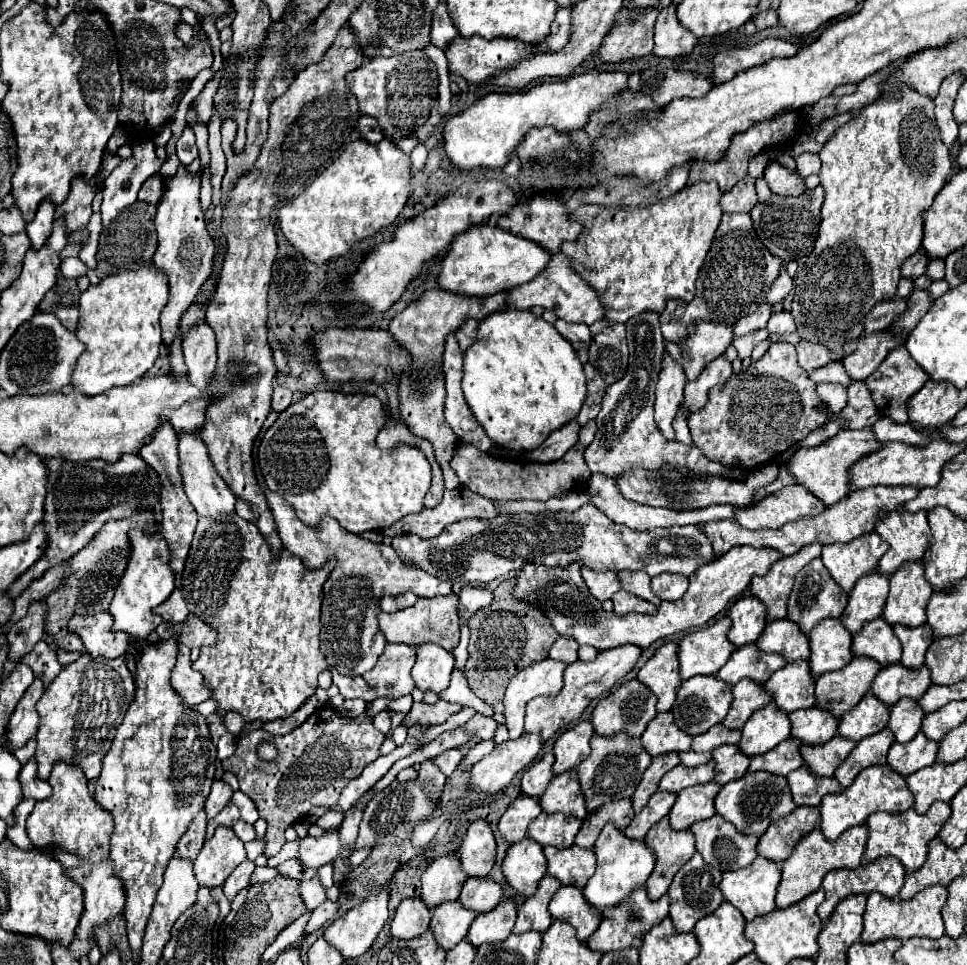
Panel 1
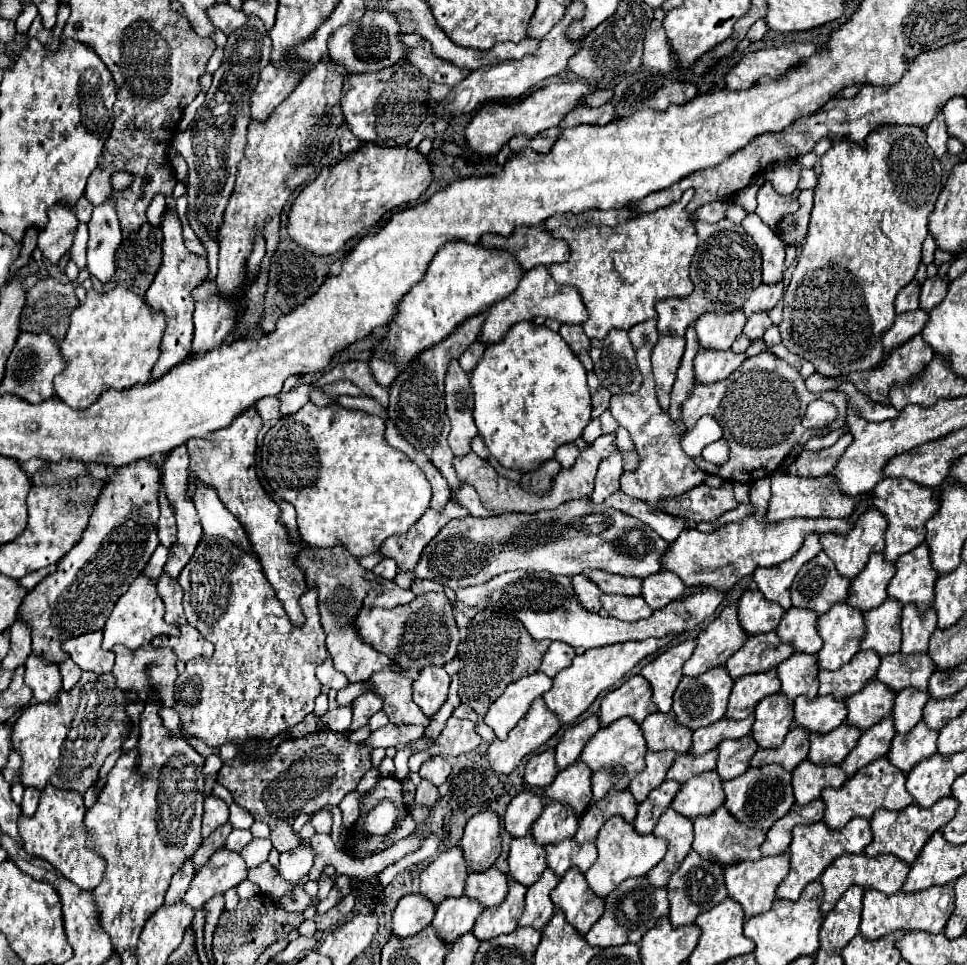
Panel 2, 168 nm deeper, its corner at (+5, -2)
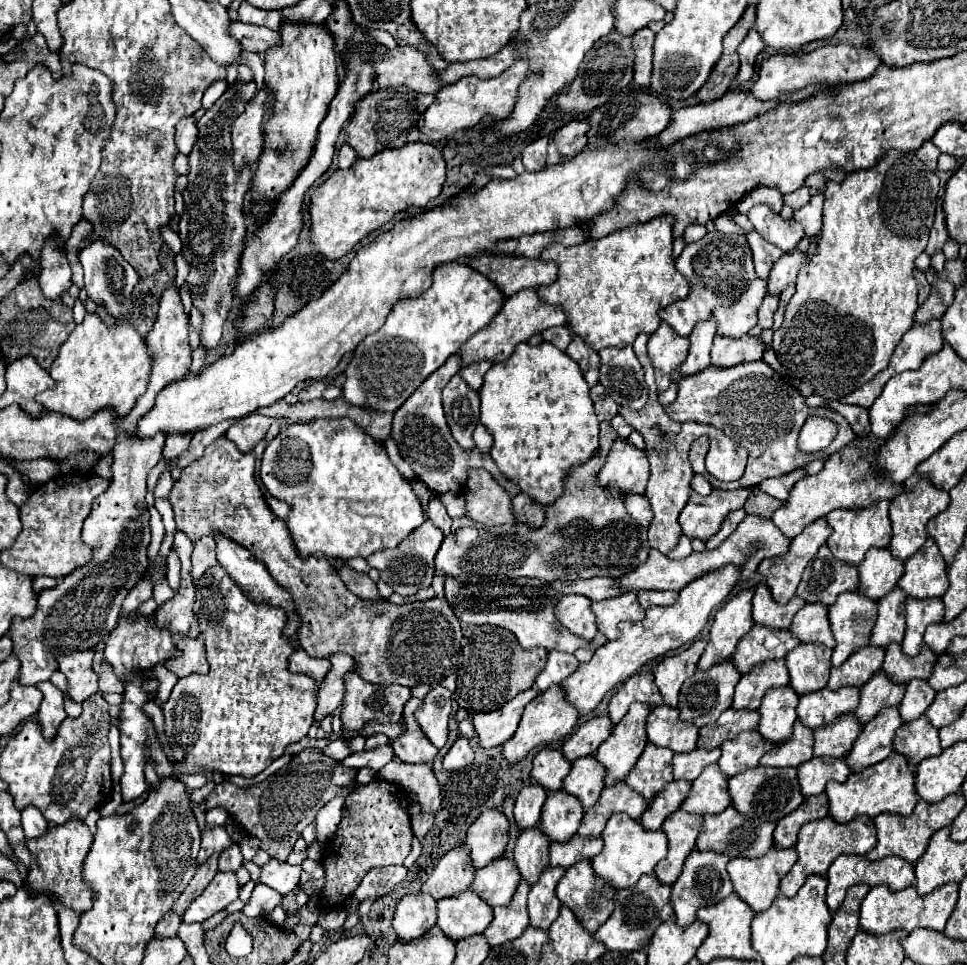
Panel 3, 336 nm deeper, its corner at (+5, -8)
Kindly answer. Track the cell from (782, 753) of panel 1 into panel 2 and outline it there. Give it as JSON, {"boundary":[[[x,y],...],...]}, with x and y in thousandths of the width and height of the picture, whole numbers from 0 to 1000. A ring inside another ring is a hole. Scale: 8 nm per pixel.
{"boundary":[[[822,751],[814,760],[810,772],[801,774],[801,776],[785,776],[777,787],[777,795],[806,791],[812,797],[820,799],[830,787],[835,787],[835,780],[837,780],[837,760],[830,753]]]}

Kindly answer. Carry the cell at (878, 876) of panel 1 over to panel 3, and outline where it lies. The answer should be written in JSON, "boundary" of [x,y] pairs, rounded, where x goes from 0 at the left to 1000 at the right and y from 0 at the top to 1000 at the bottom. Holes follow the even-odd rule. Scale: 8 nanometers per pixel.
{"boundary":[[[870,886],[866,888],[857,903],[855,903],[855,940],[857,944],[866,944],[872,930],[874,930],[874,923],[880,919],[880,917],[886,917],[886,915],[895,915],[899,919],[903,917],[917,917],[919,921],[923,923],[932,923],[932,921],[938,921],[940,917],[944,917],[946,913],[946,905],[944,905],[944,896],[938,894],[936,890],[932,888],[915,888],[911,892],[899,892],[895,888],[882,888],[882,886]]]}

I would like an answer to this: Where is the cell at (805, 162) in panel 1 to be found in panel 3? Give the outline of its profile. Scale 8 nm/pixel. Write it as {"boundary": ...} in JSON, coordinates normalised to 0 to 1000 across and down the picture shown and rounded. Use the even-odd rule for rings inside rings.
{"boundary":[[[832,192],[826,194],[824,198],[812,202],[812,210],[814,210],[818,217],[826,217],[826,215],[830,215],[837,206],[839,206],[839,200],[837,200],[837,194],[832,194]]]}

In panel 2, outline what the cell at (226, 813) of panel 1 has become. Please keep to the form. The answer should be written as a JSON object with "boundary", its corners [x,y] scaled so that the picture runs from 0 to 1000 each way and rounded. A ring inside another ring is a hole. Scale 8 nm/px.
{"boundary":[[[233,853],[229,859],[222,859],[210,874],[208,874],[208,878],[204,880],[204,884],[200,886],[200,901],[202,901],[202,905],[216,892],[216,888],[224,882],[224,880],[229,880],[229,878],[233,878],[233,869],[235,869],[235,865],[241,861],[241,857],[237,855],[237,853]]]}

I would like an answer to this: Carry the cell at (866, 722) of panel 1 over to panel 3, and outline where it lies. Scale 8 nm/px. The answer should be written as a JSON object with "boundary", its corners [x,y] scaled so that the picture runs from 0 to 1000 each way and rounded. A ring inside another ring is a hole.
{"boundary":[[[913,695],[905,697],[892,712],[890,712],[890,726],[884,735],[884,743],[890,751],[899,749],[913,733],[928,733],[934,724],[936,712],[919,706]]]}

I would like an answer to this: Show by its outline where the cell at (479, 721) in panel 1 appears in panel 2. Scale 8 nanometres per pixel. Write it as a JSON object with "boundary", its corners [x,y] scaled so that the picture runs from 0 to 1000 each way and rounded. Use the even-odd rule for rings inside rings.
{"boundary":[[[462,745],[462,753],[458,755],[456,764],[446,772],[446,776],[429,780],[423,785],[423,800],[431,801],[437,790],[446,787],[448,782],[477,782],[483,778],[489,778],[497,770],[497,764],[491,758],[491,749],[483,745]]]}

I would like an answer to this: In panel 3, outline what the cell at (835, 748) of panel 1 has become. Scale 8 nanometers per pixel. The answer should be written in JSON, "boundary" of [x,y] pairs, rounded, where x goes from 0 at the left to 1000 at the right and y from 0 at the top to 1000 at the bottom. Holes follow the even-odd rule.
{"boundary":[[[882,739],[868,743],[863,749],[855,753],[845,753],[841,774],[843,784],[874,784],[880,778],[890,755],[892,753],[890,749],[886,749]]]}

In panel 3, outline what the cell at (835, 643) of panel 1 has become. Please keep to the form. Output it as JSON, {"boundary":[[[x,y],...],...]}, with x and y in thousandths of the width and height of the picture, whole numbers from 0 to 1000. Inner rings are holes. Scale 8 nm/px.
{"boundary":[[[872,615],[857,629],[857,646],[863,660],[859,691],[870,691],[888,670],[899,668],[907,639],[907,625],[886,615]]]}

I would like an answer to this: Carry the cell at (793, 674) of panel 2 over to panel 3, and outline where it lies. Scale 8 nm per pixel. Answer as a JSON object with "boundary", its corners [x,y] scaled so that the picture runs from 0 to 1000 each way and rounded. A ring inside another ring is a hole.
{"boundary":[[[824,668],[814,681],[816,710],[824,720],[847,716],[855,710],[859,673],[853,668]]]}

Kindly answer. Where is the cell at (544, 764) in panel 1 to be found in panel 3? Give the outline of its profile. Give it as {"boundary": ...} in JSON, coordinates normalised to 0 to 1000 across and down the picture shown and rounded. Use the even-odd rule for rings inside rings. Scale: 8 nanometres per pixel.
{"boundary":[[[562,776],[551,787],[549,805],[553,811],[564,816],[566,820],[580,818],[582,805],[588,801],[590,791],[582,787],[582,780],[576,776]]]}

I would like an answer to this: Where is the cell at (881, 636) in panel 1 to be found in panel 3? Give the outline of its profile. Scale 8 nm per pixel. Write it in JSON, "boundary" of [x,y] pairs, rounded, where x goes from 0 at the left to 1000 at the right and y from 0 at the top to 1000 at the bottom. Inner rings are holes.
{"boundary":[[[926,608],[907,623],[907,644],[899,668],[917,673],[921,666],[932,666],[936,656],[936,617]]]}

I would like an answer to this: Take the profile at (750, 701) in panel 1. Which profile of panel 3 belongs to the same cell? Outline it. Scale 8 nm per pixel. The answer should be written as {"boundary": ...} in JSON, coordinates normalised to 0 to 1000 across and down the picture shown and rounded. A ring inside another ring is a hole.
{"boundary":[[[791,685],[785,691],[781,691],[775,699],[766,702],[766,706],[760,712],[760,724],[756,733],[760,737],[781,737],[785,735],[785,728],[795,714],[812,710],[816,710],[812,685]]]}

